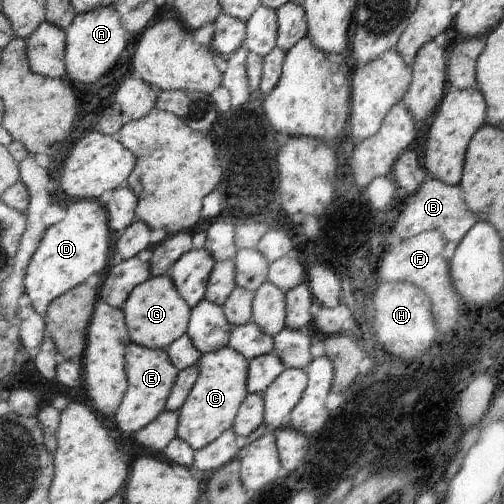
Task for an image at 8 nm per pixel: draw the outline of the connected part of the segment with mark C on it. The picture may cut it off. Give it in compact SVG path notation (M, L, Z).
M233 347L204 353L198 364L200 375L180 410L178 437L186 440L195 450L209 446L234 426L239 409L249 394L247 381L250 361Z

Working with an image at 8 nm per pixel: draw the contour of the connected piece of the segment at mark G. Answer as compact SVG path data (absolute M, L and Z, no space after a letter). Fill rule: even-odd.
M167 274L152 276L149 280L136 286L122 310L126 317L126 326L132 343L150 349L167 349L183 335L187 335L192 309L179 294L174 280Z

